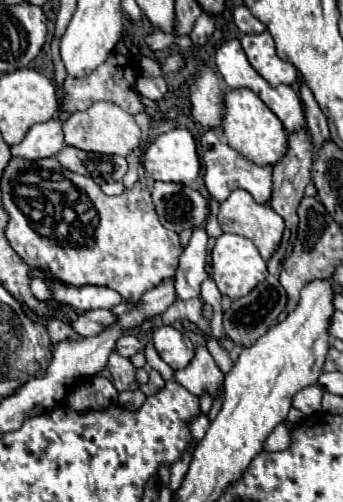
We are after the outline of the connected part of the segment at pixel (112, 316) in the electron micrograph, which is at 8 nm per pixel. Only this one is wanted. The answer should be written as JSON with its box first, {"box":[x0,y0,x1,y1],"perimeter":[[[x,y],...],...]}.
{"box":[73,310,119,336],"perimeter":[[[87,310],[79,314],[79,320],[73,322],[73,330],[81,336],[95,336],[107,330],[107,326],[115,326],[119,322],[117,314],[111,310]]]}

